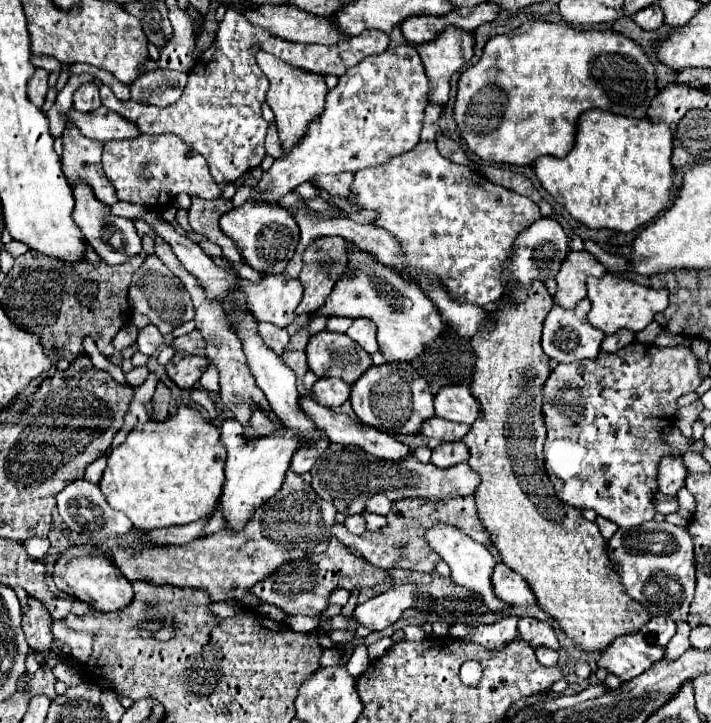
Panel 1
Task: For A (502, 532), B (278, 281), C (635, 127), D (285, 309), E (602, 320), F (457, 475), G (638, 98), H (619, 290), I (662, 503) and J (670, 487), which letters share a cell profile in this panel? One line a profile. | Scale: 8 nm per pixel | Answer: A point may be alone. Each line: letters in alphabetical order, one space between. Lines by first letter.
A
B D
C
E H
F
G
I
J

